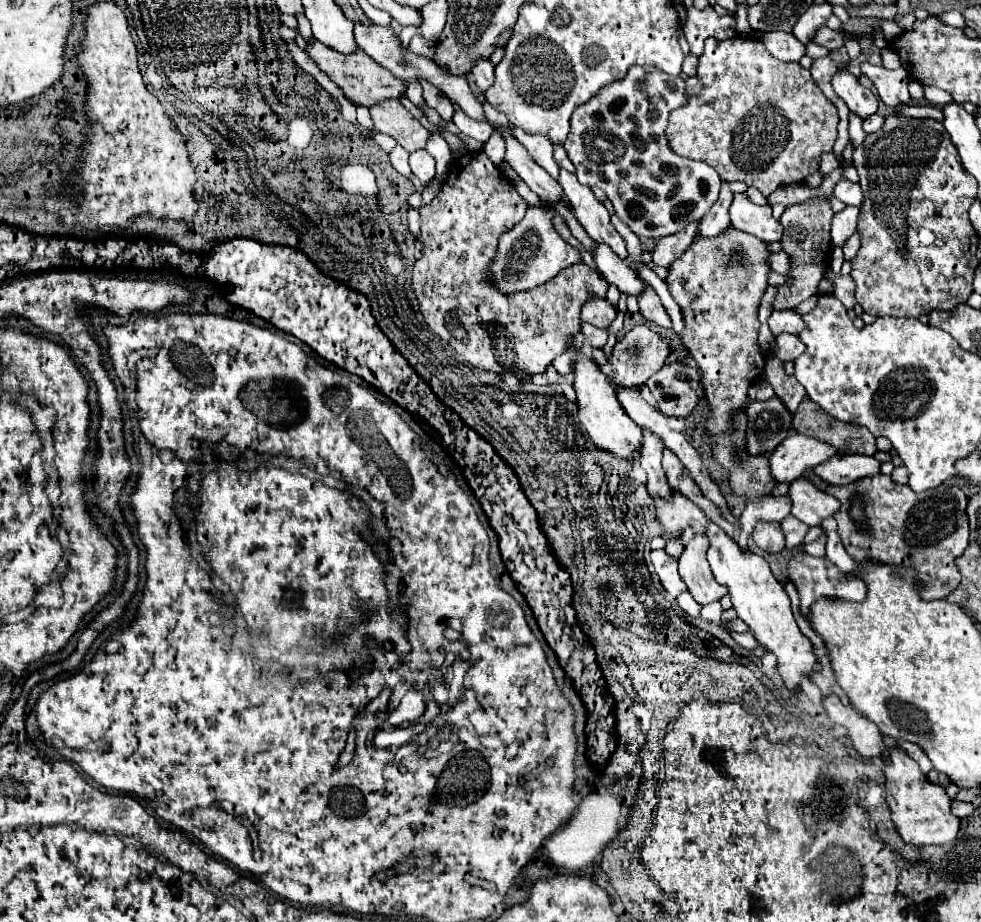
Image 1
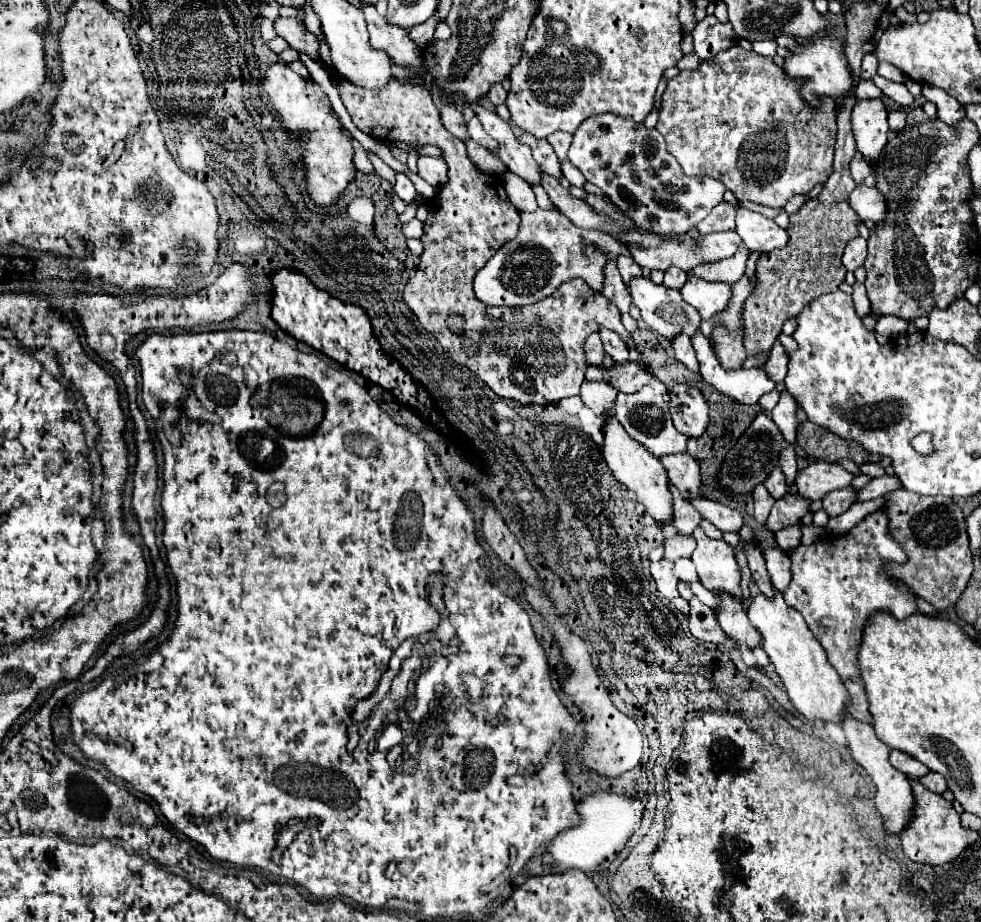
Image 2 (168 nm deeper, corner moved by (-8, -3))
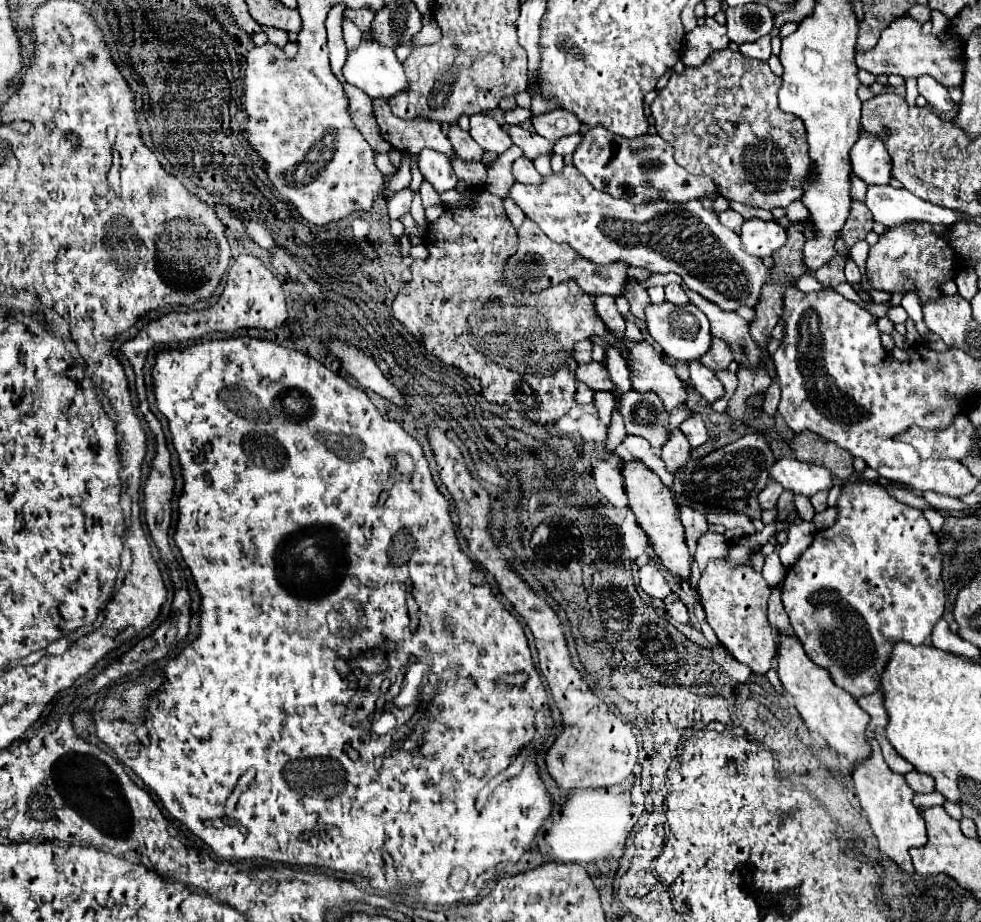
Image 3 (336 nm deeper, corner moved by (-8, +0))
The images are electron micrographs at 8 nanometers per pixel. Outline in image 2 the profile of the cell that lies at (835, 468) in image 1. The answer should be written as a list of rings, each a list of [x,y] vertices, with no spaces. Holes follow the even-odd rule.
[[[814,461],[796,475],[796,487],[802,497],[816,501],[830,491],[848,487],[852,483],[852,477],[854,475],[848,473],[840,463]]]

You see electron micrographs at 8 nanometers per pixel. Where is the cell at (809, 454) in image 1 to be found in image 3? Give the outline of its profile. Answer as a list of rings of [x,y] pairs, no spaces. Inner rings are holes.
[[[768,482],[768,486],[758,494],[758,506],[760,506],[760,510],[776,508],[776,502],[778,502],[780,494],[782,494],[782,488],[778,486],[778,482]]]

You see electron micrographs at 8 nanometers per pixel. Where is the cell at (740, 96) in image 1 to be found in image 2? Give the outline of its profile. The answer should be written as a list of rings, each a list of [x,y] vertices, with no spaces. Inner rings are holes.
[[[736,45],[702,61],[696,71],[682,71],[668,81],[656,129],[664,135],[668,151],[688,175],[716,177],[740,201],[782,207],[794,195],[808,193],[816,183],[824,183],[832,173],[834,161],[836,101],[818,97],[818,105],[810,107],[802,97],[802,85],[802,81],[790,79],[772,57],[744,51]]]

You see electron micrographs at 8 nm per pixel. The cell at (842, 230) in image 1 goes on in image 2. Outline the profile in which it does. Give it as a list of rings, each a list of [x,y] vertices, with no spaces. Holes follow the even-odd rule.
[[[856,237],[844,249],[844,267],[848,271],[854,271],[864,265],[864,259],[866,259],[866,239]]]

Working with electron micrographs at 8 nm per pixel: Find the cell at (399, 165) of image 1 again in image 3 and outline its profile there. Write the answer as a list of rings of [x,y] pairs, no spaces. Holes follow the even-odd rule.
[[[408,188],[396,192],[388,202],[390,220],[400,220],[404,214],[408,214],[410,212],[410,204],[412,204],[412,192]]]

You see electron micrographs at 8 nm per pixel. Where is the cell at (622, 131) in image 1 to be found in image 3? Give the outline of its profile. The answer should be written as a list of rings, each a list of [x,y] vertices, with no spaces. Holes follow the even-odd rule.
[[[602,126],[590,128],[580,146],[574,152],[574,166],[586,176],[586,180],[602,192],[614,198],[628,200],[630,204],[650,202],[652,198],[666,198],[670,202],[704,200],[716,190],[710,178],[692,178],[674,162],[674,148],[658,134],[644,134],[642,138],[622,138],[602,130]]]

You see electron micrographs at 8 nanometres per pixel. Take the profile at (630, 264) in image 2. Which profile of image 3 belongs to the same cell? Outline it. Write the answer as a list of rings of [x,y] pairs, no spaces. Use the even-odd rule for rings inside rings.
[[[630,280],[630,286],[628,286],[628,292],[626,292],[626,300],[630,302],[630,312],[638,318],[638,320],[642,320],[642,322],[646,322],[646,316],[644,316],[644,308],[648,306],[648,294],[646,294],[646,290],[642,288],[642,286],[638,286],[638,282],[636,280]]]

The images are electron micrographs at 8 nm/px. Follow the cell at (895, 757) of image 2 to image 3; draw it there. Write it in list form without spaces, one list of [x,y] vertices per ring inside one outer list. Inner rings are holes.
[[[876,734],[876,740],[878,740],[878,744],[880,744],[880,748],[882,748],[882,754],[884,754],[884,760],[886,760],[886,764],[890,766],[892,772],[908,774],[910,770],[914,770],[914,766],[910,766],[910,764],[894,750],[894,746],[890,746],[890,742],[888,742],[888,738],[884,738],[884,734]]]

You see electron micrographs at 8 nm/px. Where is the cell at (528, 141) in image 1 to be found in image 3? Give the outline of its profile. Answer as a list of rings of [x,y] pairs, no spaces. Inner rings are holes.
[[[504,124],[504,130],[510,134],[512,142],[516,146],[520,146],[524,156],[530,158],[530,160],[534,160],[540,154],[552,152],[552,142],[548,142],[542,136],[538,136],[536,132],[530,132],[530,130],[522,128],[522,126],[508,126],[508,124]]]

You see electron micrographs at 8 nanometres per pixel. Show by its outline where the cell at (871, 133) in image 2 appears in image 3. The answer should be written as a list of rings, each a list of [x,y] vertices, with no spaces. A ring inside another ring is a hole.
[[[866,132],[860,134],[858,142],[850,150],[854,176],[864,180],[868,186],[890,184],[892,180],[892,162],[886,154],[886,146],[878,138],[870,138]]]

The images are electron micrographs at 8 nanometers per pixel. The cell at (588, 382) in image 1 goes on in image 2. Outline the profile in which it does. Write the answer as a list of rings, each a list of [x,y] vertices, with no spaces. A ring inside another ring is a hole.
[[[608,413],[604,419],[604,443],[602,443],[602,455],[604,461],[608,463],[610,471],[614,473],[614,477],[626,485],[626,489],[636,493],[636,501],[644,507],[644,511],[648,515],[652,515],[658,523],[668,521],[672,517],[672,497],[668,493],[668,477],[666,477],[666,469],[660,463],[658,457],[654,457],[642,443],[634,441],[618,423],[614,413]]]

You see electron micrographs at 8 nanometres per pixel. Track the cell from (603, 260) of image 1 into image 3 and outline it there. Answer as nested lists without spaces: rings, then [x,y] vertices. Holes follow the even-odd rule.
[[[664,302],[660,306],[650,304],[646,308],[646,322],[652,338],[662,346],[664,354],[670,358],[676,358],[678,362],[692,362],[706,354],[712,346],[712,334],[710,334],[710,324],[706,322],[706,316],[692,304],[688,306],[674,306],[670,302]]]

